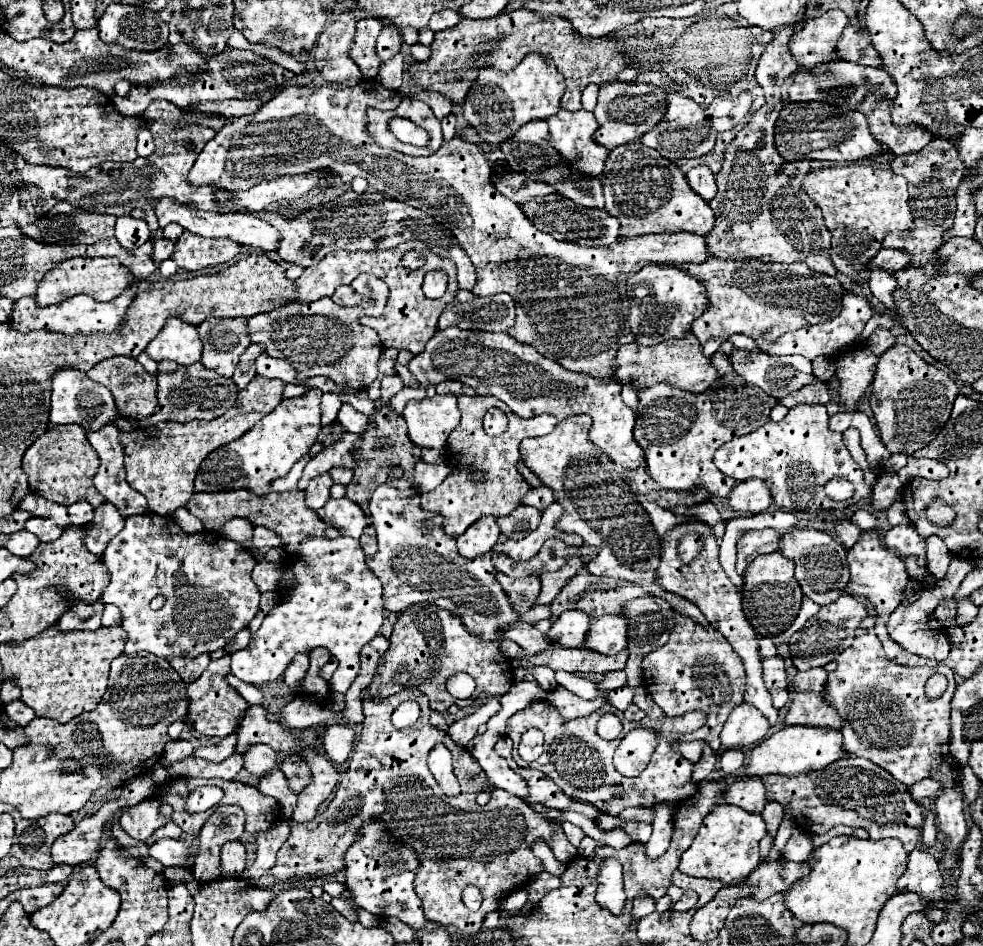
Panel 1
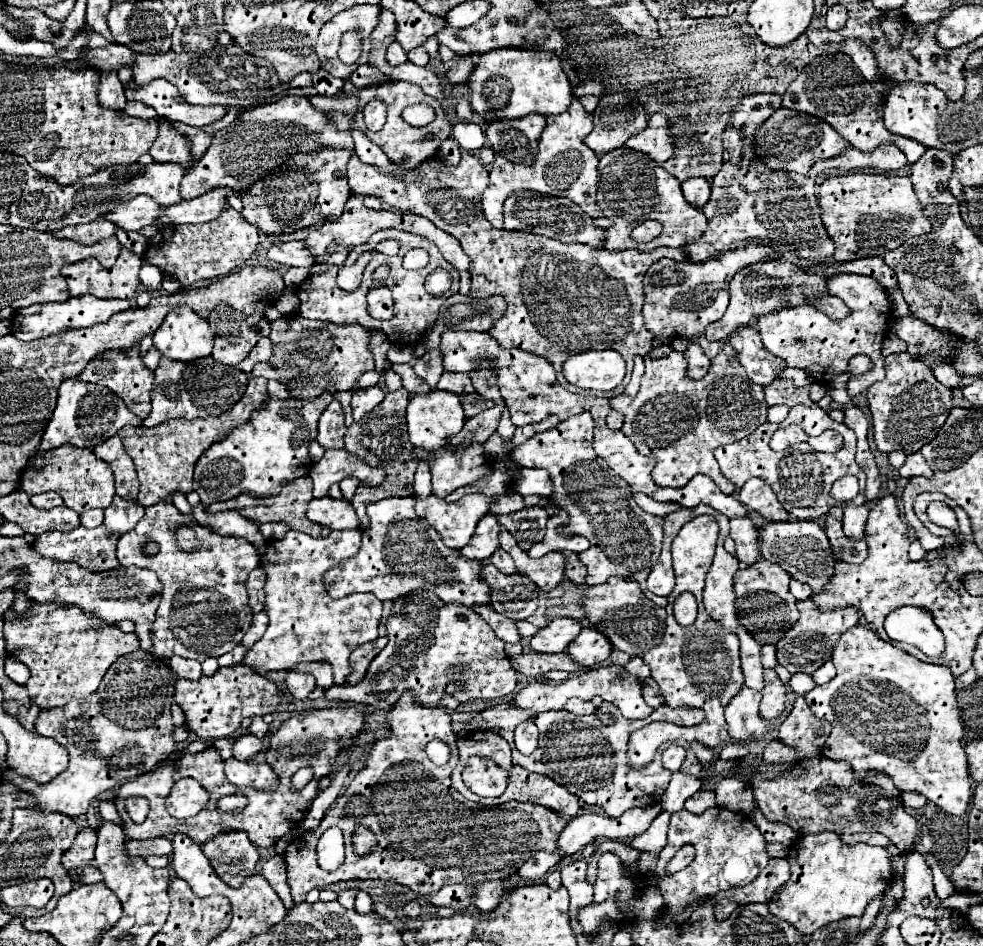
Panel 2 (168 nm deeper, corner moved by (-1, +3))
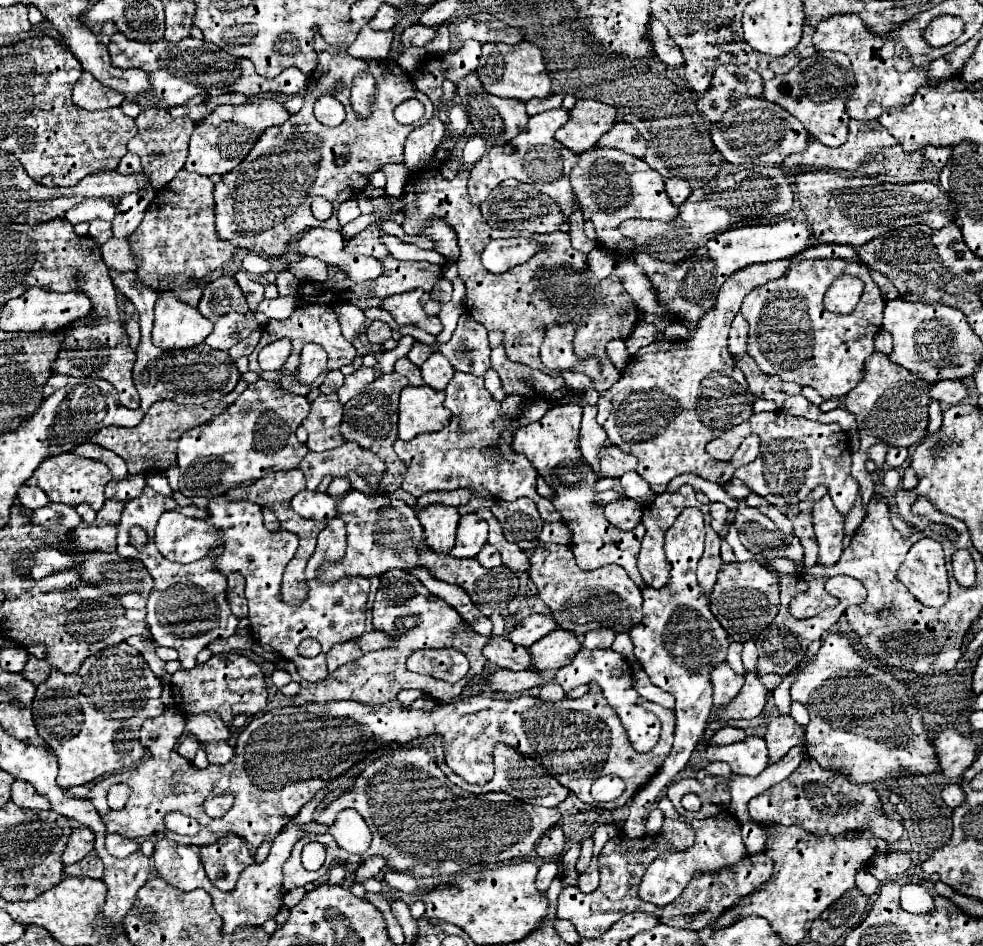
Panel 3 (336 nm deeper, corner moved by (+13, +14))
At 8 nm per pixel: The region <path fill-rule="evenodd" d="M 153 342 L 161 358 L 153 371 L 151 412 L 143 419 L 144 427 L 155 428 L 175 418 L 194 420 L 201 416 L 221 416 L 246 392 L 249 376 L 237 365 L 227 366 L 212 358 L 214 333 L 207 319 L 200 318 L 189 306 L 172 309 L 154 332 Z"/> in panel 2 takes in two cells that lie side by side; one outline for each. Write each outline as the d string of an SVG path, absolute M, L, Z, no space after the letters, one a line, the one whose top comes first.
M179 306L164 318L153 334L153 342L161 356L188 362L211 355L214 333L207 319L200 318L189 306Z
M161 356L154 369L154 381L150 393L151 412L143 419L144 427L155 428L161 422L184 418L194 420L201 416L221 416L241 400L246 392L249 376L238 366L227 366L207 356L194 361L179 362Z

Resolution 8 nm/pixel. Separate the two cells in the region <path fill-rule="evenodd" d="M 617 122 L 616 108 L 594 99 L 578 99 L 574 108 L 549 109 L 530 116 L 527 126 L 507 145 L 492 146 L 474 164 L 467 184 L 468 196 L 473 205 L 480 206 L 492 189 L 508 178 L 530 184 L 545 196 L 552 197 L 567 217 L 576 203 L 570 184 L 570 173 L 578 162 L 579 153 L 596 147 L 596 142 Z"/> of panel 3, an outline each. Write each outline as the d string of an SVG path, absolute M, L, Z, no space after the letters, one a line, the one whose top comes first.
M578 99L569 110L566 124L556 130L556 140L579 154L596 147L596 142L617 122L616 108L594 99Z
M560 106L534 114L530 116L527 126L507 145L488 148L485 155L474 164L468 178L467 191L471 203L480 206L492 189L508 178L513 178L534 186L539 193L545 193L545 196L552 197L560 205L561 212L569 217L576 203L569 177L573 165L578 162L579 154L564 147L555 136L556 130L568 122L569 113L566 107Z

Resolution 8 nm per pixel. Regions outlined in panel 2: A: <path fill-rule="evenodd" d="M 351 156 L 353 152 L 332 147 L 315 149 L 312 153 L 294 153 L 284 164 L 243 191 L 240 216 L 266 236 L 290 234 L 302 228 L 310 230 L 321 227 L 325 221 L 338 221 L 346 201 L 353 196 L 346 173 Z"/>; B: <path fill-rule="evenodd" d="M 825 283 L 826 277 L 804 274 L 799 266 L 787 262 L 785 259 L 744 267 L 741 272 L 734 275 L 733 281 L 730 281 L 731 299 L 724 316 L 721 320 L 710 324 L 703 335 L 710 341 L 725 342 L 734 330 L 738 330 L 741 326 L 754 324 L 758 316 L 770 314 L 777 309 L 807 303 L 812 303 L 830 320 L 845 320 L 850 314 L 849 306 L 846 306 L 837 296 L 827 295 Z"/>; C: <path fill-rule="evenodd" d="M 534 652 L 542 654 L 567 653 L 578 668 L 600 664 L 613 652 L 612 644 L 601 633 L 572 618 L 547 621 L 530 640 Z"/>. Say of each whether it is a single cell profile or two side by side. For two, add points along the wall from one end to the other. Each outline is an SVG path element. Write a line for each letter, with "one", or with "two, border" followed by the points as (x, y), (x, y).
A: one
B: one
C: two, border (584, 625), (573, 638), (565, 650)

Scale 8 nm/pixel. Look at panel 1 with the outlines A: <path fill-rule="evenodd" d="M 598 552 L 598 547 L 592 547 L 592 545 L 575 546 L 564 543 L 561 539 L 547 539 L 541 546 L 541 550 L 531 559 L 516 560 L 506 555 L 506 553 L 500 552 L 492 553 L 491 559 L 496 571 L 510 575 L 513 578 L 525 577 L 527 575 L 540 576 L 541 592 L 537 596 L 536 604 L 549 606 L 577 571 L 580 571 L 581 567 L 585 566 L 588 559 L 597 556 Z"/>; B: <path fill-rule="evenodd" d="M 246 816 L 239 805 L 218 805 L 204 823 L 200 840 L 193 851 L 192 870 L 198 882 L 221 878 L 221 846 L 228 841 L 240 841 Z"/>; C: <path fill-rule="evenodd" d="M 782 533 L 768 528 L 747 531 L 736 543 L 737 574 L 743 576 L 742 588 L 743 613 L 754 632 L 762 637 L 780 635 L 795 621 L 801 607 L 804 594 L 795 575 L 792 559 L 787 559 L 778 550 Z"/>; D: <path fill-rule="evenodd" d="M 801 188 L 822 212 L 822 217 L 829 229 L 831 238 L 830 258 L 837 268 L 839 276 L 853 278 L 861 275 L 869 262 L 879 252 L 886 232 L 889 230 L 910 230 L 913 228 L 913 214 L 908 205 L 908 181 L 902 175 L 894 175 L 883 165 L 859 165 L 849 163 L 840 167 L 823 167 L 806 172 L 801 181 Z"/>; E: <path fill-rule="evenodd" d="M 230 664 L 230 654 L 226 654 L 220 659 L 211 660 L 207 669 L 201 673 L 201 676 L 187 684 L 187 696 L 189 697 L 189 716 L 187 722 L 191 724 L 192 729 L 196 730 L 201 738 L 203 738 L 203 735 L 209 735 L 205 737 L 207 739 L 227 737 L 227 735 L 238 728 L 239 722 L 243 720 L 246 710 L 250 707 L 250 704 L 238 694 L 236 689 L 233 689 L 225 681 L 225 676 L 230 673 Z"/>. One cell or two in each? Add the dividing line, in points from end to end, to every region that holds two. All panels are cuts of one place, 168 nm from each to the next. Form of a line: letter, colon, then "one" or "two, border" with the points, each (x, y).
A: two, border (585, 562), (579, 556), (573, 556), (558, 570), (539, 575)
B: one
C: two, border (778, 550), (756, 557), (742, 573), (743, 575)
D: one
E: one

